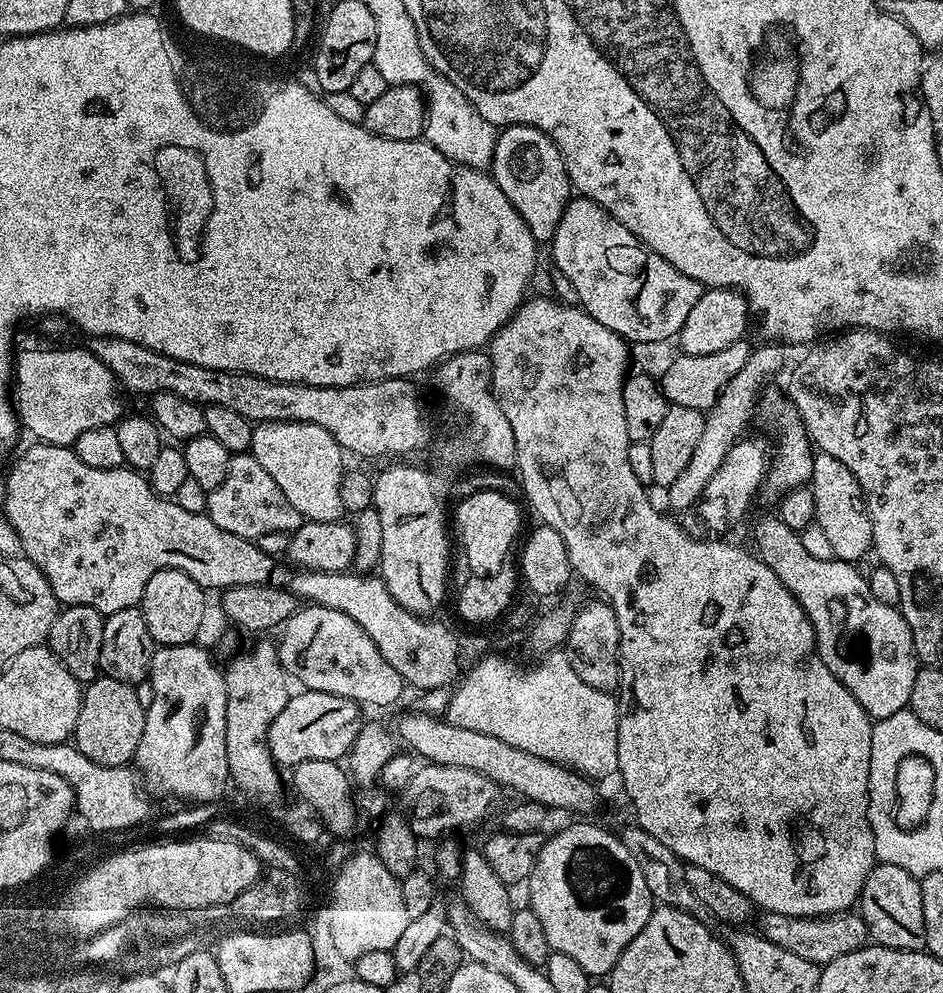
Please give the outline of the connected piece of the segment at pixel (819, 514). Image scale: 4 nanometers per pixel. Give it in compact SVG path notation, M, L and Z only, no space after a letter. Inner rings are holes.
M817 451L812 458L812 478L810 487L814 494L814 510L816 518L815 527L820 527L820 532L824 535L824 540L828 543L828 548L833 557L838 560L846 560L849 562L860 562L864 555L873 551L872 546L872 523L870 522L870 514L868 513L868 503L864 500L864 491L858 486L858 478L854 478L854 474L850 474L850 469L842 463L838 462L838 458L822 451Z

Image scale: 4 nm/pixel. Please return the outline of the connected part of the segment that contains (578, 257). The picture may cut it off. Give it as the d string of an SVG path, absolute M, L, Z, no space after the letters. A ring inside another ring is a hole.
M581 195L569 200L562 222L558 222L558 230L554 230L550 248L552 260L556 263L555 271L566 274L566 278L570 278L570 286L574 286L575 303L590 314L594 322L602 322L606 330L614 330L614 334L633 345L660 344L671 336L672 339L679 337L682 322L686 322L702 291L702 285L697 280L682 274L682 270L674 270L666 258L647 248L633 232L622 226L622 222L618 222L618 218L614 218L598 202Z

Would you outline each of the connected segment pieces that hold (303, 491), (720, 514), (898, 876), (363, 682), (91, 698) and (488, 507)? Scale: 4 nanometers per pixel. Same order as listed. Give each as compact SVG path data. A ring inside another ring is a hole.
M266 422L252 430L250 455L278 482L278 490L305 520L334 522L345 515L342 506L342 478L346 453L322 426L306 422Z
M743 437L727 452L722 465L706 484L706 488L700 500L697 501L698 510L707 528L716 536L727 535L728 531L734 529L744 518L752 498L757 490L761 489L764 478L767 475L767 456L770 446L760 438Z
M877 863L860 891L858 914L866 922L869 937L883 948L919 952L926 942L926 918L922 914L920 880L902 866Z
M317 604L301 607L279 629L278 651L280 653L280 665L293 681L300 683L301 689L310 692L325 692L326 694L338 694L342 698L350 698L361 706L367 704L392 704L406 691L404 680L382 658L382 650L374 646L374 638L350 618L350 614L342 614L342 610L330 610Z
M100 674L83 689L74 743L90 762L111 768L131 765L136 759L138 742L142 742L142 730L146 730L146 711L139 705L133 685Z
M479 492L478 494L470 494L470 498L466 498L465 500L459 501L455 505L456 508L456 528L454 524L454 532L460 535L460 544L464 547L464 560L468 563L468 568L473 577L483 578L486 576L493 576L494 574L498 574L498 570L502 570L502 566L504 564L509 563L510 557L508 556L512 552L512 543L516 540L516 535L520 532L520 507L521 505L517 503L515 500L511 500L510 498L506 498L501 492Z

